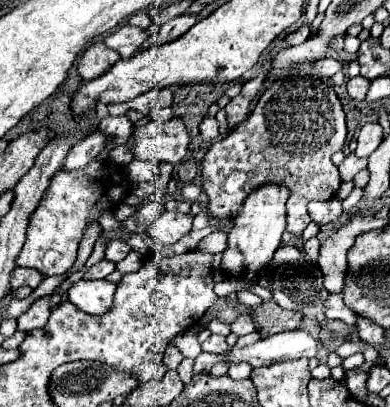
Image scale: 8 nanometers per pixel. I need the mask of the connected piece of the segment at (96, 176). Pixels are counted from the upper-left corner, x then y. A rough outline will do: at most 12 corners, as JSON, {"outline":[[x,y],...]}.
{"outline":[[110,158],[58,170],[16,266],[68,272],[86,228],[124,202]]}

